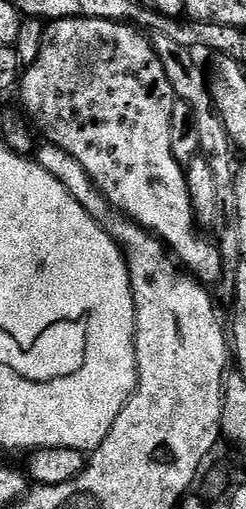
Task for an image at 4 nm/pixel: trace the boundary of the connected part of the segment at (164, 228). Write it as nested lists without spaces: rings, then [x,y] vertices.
[[[72,17],[66,18],[65,20],[51,21],[45,27],[44,37],[41,40],[41,49],[38,51],[38,58],[35,58],[32,64],[27,65],[23,69],[22,79],[18,85],[19,92],[20,100],[24,103],[25,110],[23,109],[23,111],[26,113],[27,119],[34,125],[35,131],[39,135],[41,132],[44,135],[43,139],[47,143],[66,150],[66,154],[70,154],[70,158],[76,159],[81,164],[82,170],[86,170],[86,174],[90,176],[96,189],[108,199],[109,204],[120,215],[128,217],[128,219],[136,224],[142,225],[147,232],[157,236],[163,242],[165,248],[172,253],[173,257],[191,275],[195,276],[201,284],[213,286],[212,284],[219,282],[220,275],[226,271],[226,265],[220,253],[220,247],[216,244],[215,239],[208,237],[207,240],[204,237],[207,235],[205,235],[201,227],[197,224],[194,207],[191,206],[190,202],[190,190],[187,186],[185,165],[178,163],[174,158],[174,150],[170,150],[170,114],[174,114],[174,106],[178,101],[174,90],[170,86],[170,78],[166,78],[166,70],[162,70],[160,59],[156,57],[153,41],[141,29],[131,24],[119,24],[118,22],[99,20],[98,18]]]

